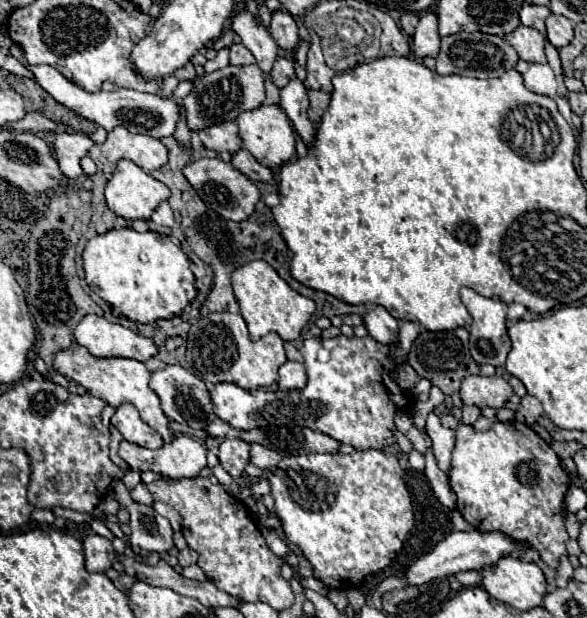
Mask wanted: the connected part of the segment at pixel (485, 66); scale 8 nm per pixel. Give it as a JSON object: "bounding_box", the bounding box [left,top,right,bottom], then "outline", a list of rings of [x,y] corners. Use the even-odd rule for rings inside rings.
{"bounding_box":[437,31,519,79],"outline":[[[479,31],[455,33],[455,35],[441,39],[441,51],[437,55],[437,73],[493,79],[493,77],[501,77],[509,69],[515,69],[517,61],[519,61],[517,51],[511,45],[507,45],[507,41],[501,39],[499,35],[487,35]]]}

